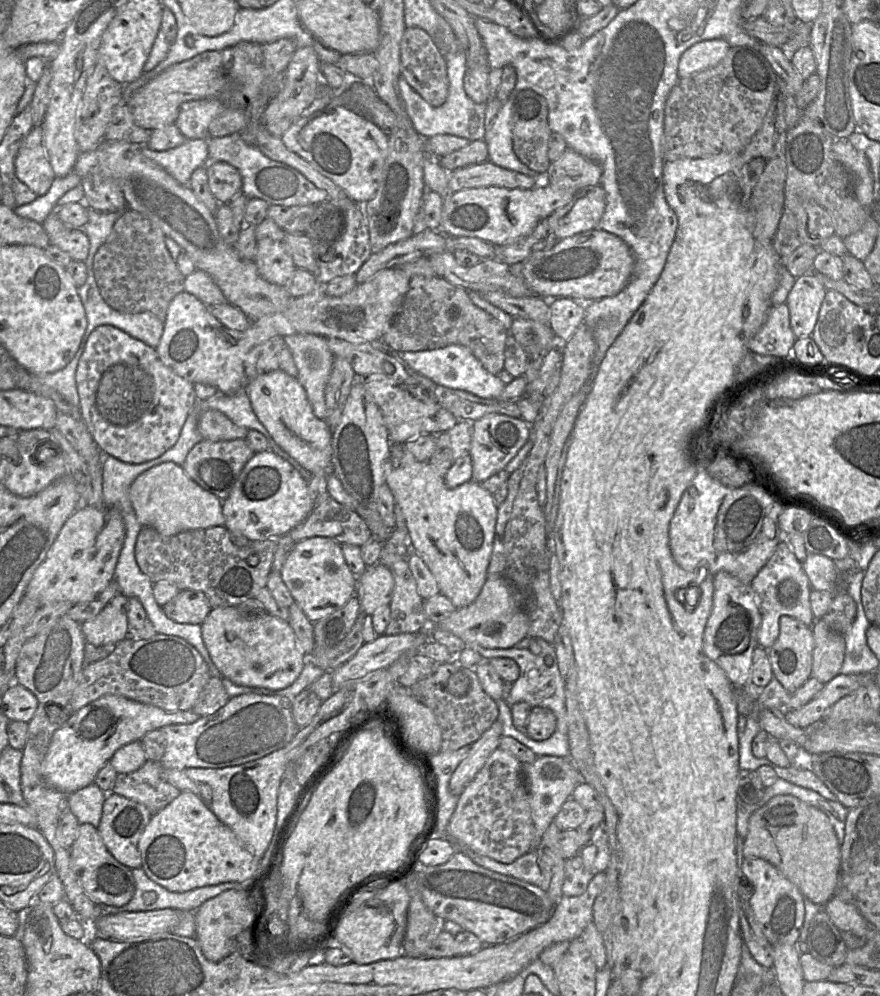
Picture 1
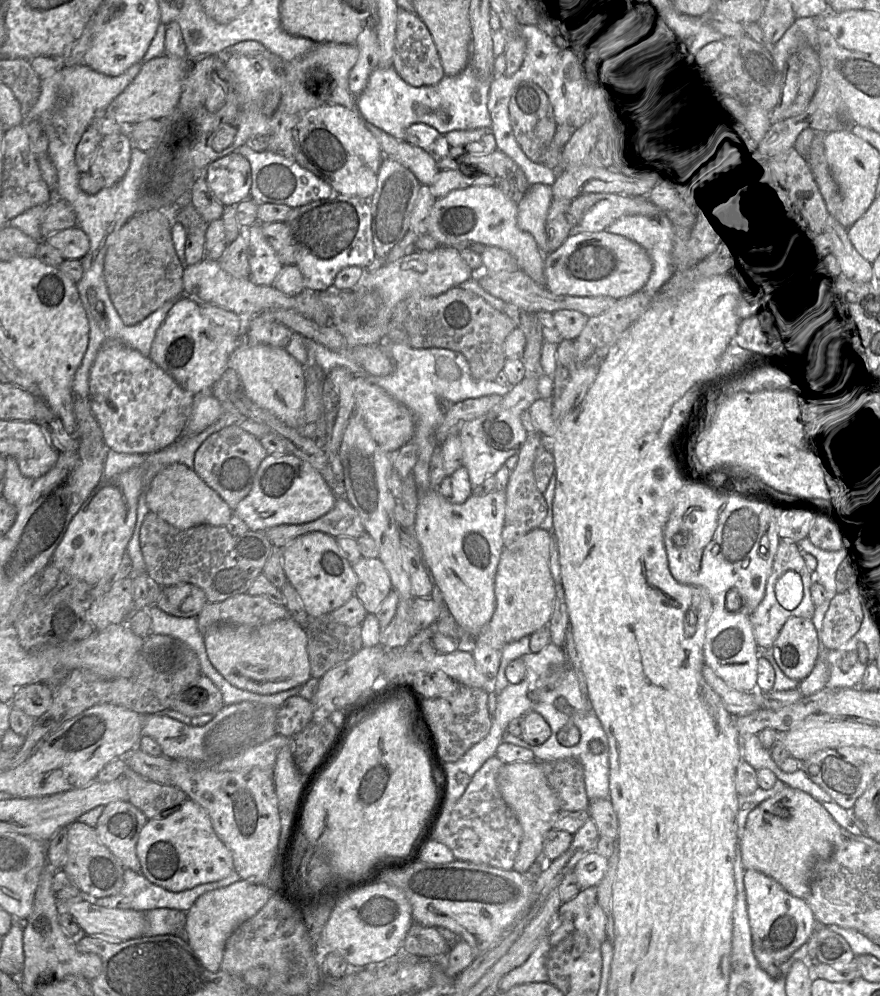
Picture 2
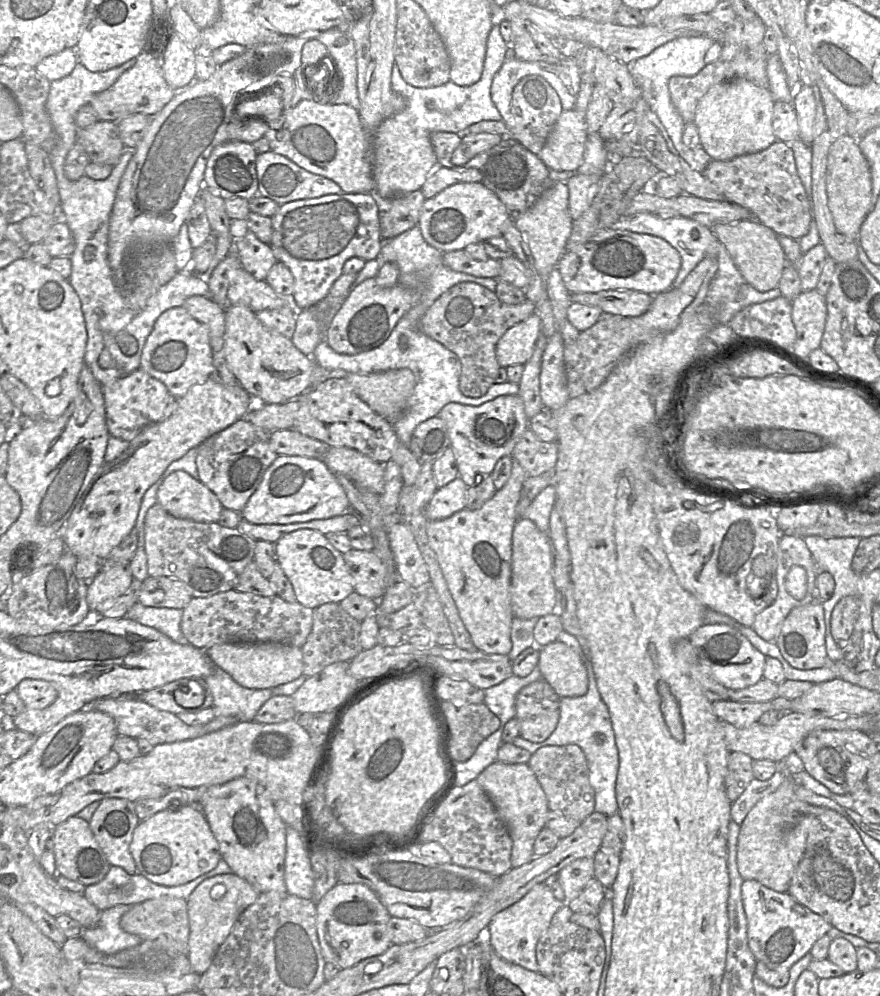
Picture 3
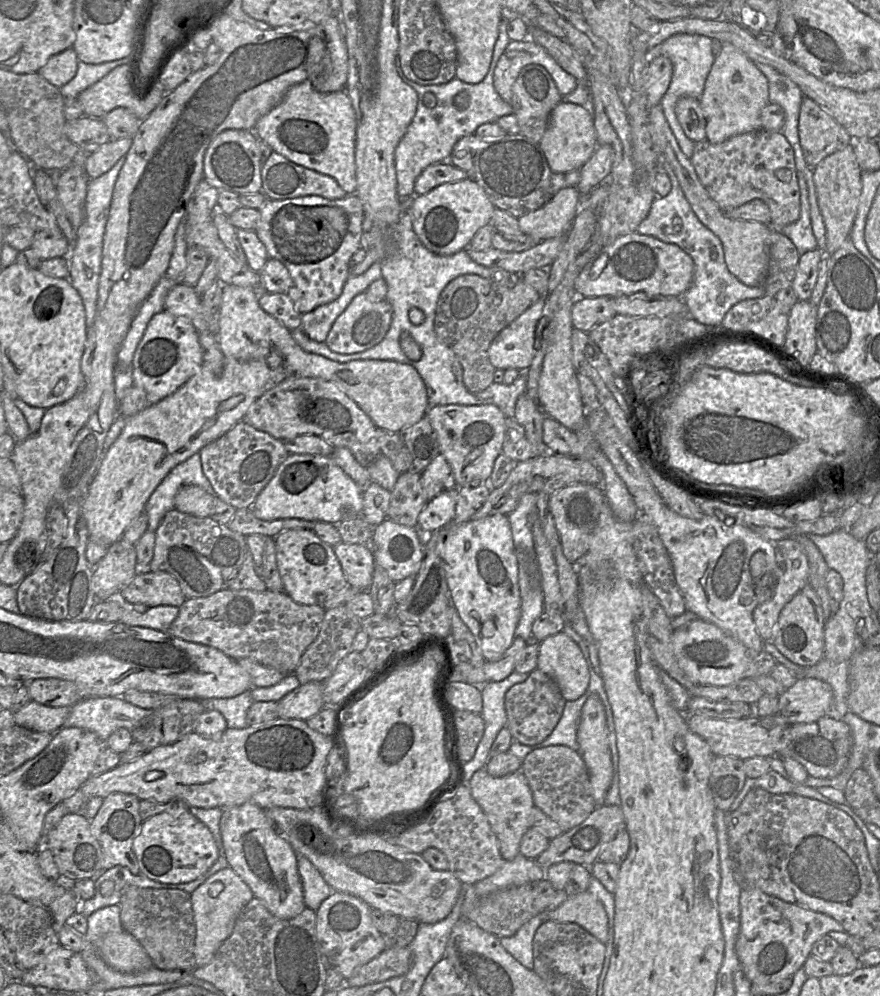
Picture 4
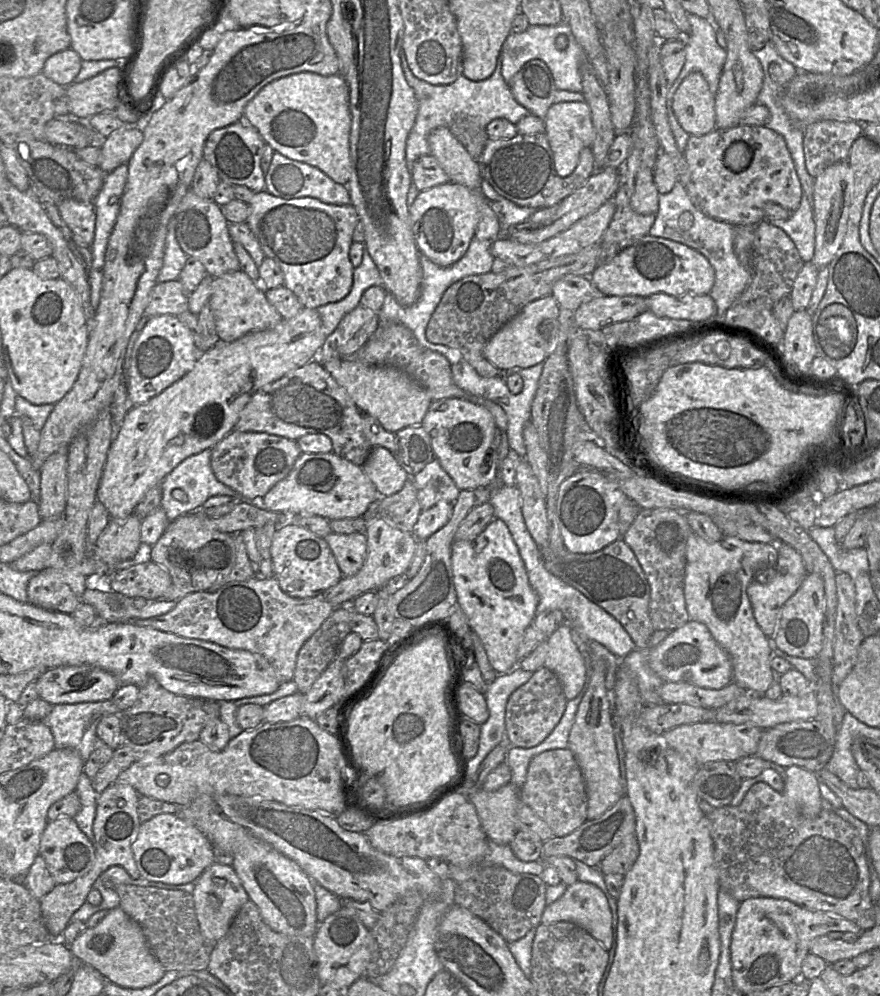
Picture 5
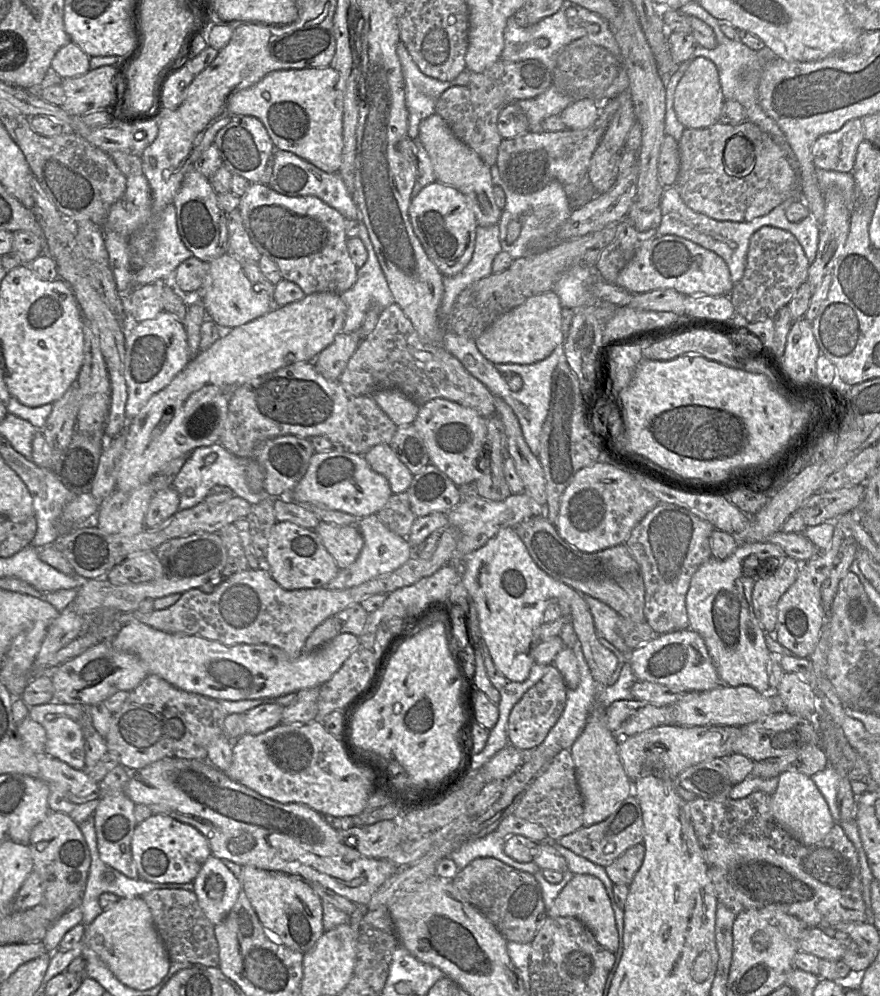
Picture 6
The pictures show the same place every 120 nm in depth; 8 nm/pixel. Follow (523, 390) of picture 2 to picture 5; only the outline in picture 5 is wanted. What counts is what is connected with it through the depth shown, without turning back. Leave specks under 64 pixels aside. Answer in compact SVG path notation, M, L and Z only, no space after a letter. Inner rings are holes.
M458 398L433 401L421 425L431 438L435 458L460 491L487 487L496 479L498 459L490 460L490 454L497 426L487 408Z

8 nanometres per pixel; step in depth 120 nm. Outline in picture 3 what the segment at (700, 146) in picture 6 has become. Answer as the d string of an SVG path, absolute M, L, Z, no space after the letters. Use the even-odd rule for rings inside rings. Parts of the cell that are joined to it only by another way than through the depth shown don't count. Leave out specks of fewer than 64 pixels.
M775 140L766 149L730 160L711 160L702 173L728 202L747 209L751 216L778 236L799 240L810 229L812 207L798 176L790 144Z

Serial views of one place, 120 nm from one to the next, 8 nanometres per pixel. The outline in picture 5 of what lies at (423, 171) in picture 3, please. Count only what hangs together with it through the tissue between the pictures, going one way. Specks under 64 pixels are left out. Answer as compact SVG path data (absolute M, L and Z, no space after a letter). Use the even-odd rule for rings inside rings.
M502 49L497 59L497 64L492 75L482 81L472 81L464 75L460 75L449 85L433 85L418 79L410 70L404 51L400 53L403 73L407 83L415 92L418 103L418 111L414 126L410 131L406 144L406 161L412 173L414 163L422 156L430 154L428 137L437 127L447 126L450 128L452 120L457 115L467 115L477 120L483 126L496 118L505 118L516 124L530 112L513 97L509 85L502 77Z

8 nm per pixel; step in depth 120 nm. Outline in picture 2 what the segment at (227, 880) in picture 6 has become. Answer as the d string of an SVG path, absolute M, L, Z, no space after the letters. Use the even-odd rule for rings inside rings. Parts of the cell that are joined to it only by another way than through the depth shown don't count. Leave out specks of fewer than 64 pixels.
M239 880L226 887L202 894L187 911L184 936L203 965L210 971L221 970L226 942L230 935L267 903L273 892L264 884Z

